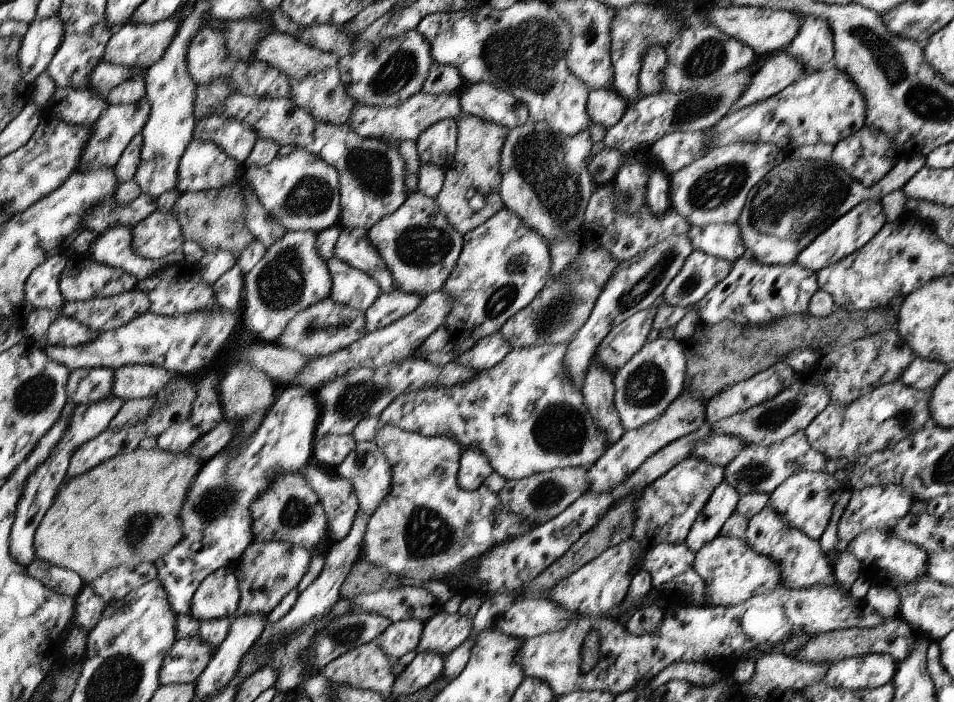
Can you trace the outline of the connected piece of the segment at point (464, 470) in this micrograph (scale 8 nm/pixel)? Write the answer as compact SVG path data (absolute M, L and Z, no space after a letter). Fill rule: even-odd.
M478 449L463 451L457 474L458 484L473 491L483 485L484 479L493 471L488 459Z

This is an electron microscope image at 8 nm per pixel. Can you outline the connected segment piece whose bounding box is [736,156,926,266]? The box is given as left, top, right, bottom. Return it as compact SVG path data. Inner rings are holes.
M925 156L900 157L894 168L881 181L867 187L854 180L844 169L836 166L835 162L783 157L767 178L754 189L736 222L740 227L747 254L763 265L779 266L794 262L807 244L859 202L866 199L880 201L887 194L901 189L915 172L925 166L925 158Z

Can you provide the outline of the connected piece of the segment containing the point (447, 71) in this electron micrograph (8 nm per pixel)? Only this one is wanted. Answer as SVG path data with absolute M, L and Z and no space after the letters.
M434 61L422 91L429 95L443 95L459 92L464 85L463 76L456 67Z

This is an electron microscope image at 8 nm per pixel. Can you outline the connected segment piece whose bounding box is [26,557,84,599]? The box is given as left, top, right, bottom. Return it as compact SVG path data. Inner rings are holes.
M38 557L32 559L26 568L30 576L42 581L51 591L73 599L80 594L84 586L84 580L77 572L54 566Z

